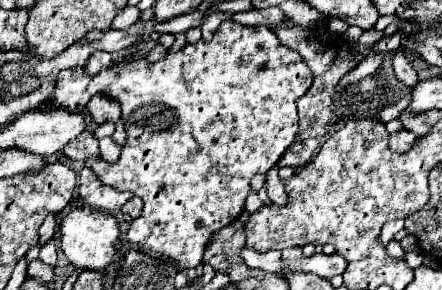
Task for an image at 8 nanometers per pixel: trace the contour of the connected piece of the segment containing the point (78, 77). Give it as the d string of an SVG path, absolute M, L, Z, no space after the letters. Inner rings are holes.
M226 20L218 31L214 33L214 39L210 43L204 43L204 41L198 41L194 45L186 45L184 49L176 51L176 53L168 53L164 59L156 61L156 63L148 63L146 59L136 59L132 63L126 63L126 65L116 65L116 67L110 67L110 69L104 69L100 71L98 75L94 77L88 77L84 73L84 69L72 69L72 71L66 71L66 73L60 73L58 75L58 81L56 81L56 89L54 93L50 95L50 101L62 109L68 109L72 113L76 113L78 109L84 111L86 109L86 103L90 101L90 97L94 93L100 93L104 91L106 95L114 97L120 107L122 107L122 121L124 121L124 127L126 127L126 143L120 151L120 157L118 161L114 163L108 163L106 159L86 159L86 167L92 169L96 173L96 177L104 183L104 185L110 185L114 189L128 189L132 191L136 197L140 197L144 201L144 209L142 209L142 217L134 219L130 223L130 229L128 229L128 243L130 245L136 245L140 249L150 249L154 253L160 253L160 255L166 255L174 261L178 261L180 267L186 267L186 269L192 269L196 267L198 263L202 263L202 255L204 255L204 249L208 245L208 241L212 239L212 235L216 231L220 231L222 227L230 225L232 221L236 221L240 217L240 213L244 211L244 203L246 203L246 197L250 193L250 179L256 175L256 173L266 173L270 171L278 159L282 157L282 153L290 147L290 143L294 141L296 133L298 133L298 113L296 113L296 101L306 95L308 87L310 87L310 81L312 81L312 75L308 71L308 65L304 59L296 59L292 61L292 49L282 45L278 39L276 39L276 33L268 27L247 27L237 23L233 20Z

